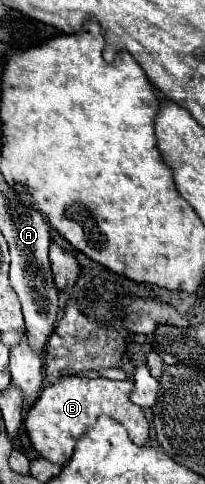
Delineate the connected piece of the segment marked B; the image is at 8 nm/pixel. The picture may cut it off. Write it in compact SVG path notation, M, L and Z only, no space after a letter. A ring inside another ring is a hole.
M62 376L60 382L50 384L42 390L40 398L28 410L28 416L24 420L24 426L26 426L26 432L28 432L28 438L34 446L34 450L42 458L46 458L58 466L64 466L72 458L78 438L102 414L118 420L128 430L132 442L142 446L148 440L150 426L148 426L148 420L146 420L142 408L130 400L132 390L134 390L132 380L118 382L118 380L108 380L108 378Z

